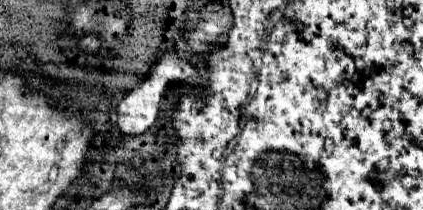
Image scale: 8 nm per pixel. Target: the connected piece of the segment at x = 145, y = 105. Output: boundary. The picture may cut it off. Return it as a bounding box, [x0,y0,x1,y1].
[118,47,206,137]

